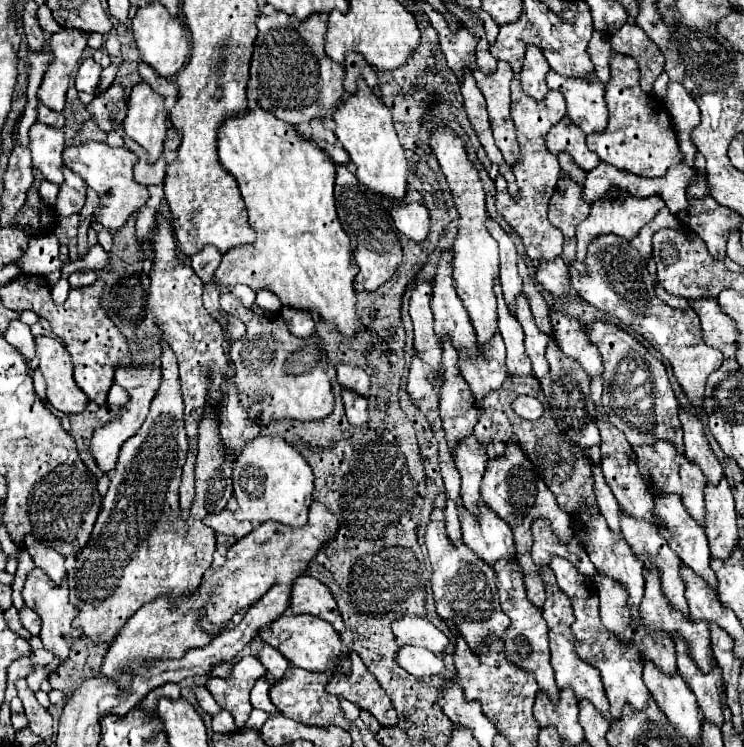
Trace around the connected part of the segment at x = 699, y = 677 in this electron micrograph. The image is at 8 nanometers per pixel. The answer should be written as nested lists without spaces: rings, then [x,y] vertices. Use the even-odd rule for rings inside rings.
[[[680,638],[674,642],[676,644],[676,654],[678,654],[678,674],[684,678],[684,682],[690,686],[690,690],[696,694],[698,702],[698,712],[702,720],[722,726],[724,714],[722,714],[722,700],[726,698],[724,692],[724,682],[720,676],[720,670],[714,666],[710,674],[702,674],[698,666],[692,662],[686,642]]]

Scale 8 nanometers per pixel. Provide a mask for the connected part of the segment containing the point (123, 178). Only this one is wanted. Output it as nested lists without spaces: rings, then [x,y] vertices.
[[[90,140],[90,142],[84,142],[80,146],[64,148],[62,158],[64,158],[64,164],[70,170],[74,170],[76,174],[80,174],[84,178],[84,182],[98,194],[100,204],[98,204],[98,210],[94,210],[94,220],[112,232],[122,228],[124,222],[128,220],[128,216],[132,212],[136,212],[140,206],[144,206],[146,200],[150,198],[146,186],[136,184],[132,178],[132,168],[138,162],[138,156],[134,156],[124,146],[114,148],[106,142]]]

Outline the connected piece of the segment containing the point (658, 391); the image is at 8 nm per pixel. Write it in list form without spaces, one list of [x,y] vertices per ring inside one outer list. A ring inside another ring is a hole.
[[[594,322],[586,328],[586,332],[590,342],[598,346],[604,362],[602,406],[610,422],[626,434],[630,446],[652,446],[658,440],[666,440],[676,446],[678,454],[682,454],[684,444],[678,420],[678,402],[668,382],[666,366],[652,356],[640,340],[614,324]]]

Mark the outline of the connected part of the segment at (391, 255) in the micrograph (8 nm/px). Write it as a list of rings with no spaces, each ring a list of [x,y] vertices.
[[[336,166],[336,188],[334,188],[334,198],[336,198],[336,210],[338,218],[342,222],[342,228],[352,240],[354,248],[354,260],[360,268],[356,274],[356,282],[364,286],[364,290],[376,290],[382,286],[396,268],[402,262],[402,246],[400,246],[400,234],[390,218],[390,212],[384,208],[382,198],[370,192],[358,178],[348,170],[348,166]]]

